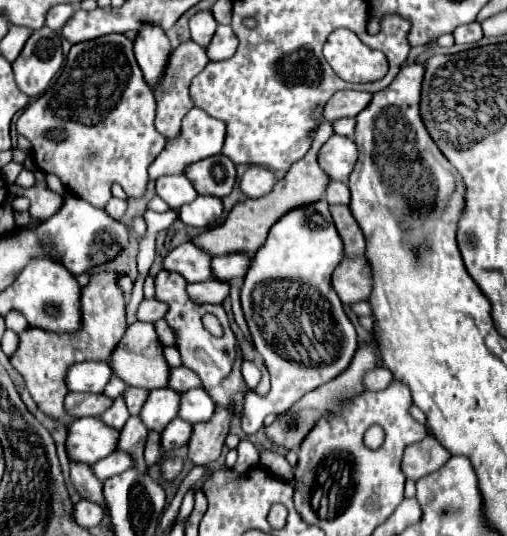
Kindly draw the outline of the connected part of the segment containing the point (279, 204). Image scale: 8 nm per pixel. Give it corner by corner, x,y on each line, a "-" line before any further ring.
322,122
318,126
318,130
314,132
314,140
312,140
310,150
306,152
306,156
290,166
286,176
276,182
276,186
270,194
266,194
262,198
256,198
256,200
248,198
246,202
238,202
220,226
214,226
214,228
194,236
192,242
198,244
198,248
208,252
210,256
224,256
224,254
234,254
234,252
242,252
242,254
246,252
248,256
254,254
264,244
270,226
278,220
278,216
282,216
282,212
288,212
290,208
296,208
298,204
312,204
314,200
320,200
324,196
324,190
326,190
326,184
330,182
330,178
318,168
316,150
332,134
334,134
332,132
332,122

